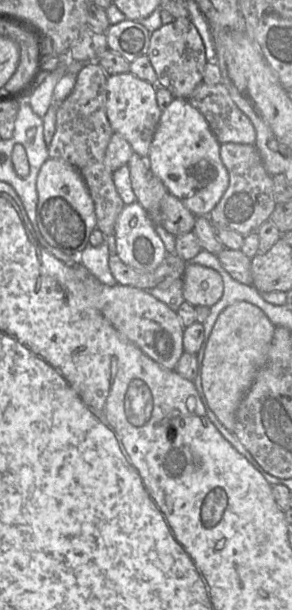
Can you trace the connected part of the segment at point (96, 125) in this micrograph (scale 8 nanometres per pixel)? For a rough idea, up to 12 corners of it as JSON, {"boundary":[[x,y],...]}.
{"boundary":[[79,71],[57,109],[48,155],[79,171],[97,228],[114,236],[125,203],[105,165],[114,133],[107,77]]}

